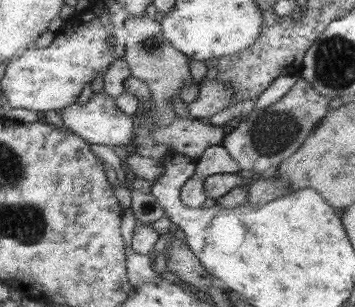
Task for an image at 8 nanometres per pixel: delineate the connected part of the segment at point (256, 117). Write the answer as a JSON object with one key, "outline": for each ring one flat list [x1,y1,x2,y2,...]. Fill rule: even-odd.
{"outline":[[300,76,280,101,265,109,252,111,236,127,228,130,222,145,239,163,240,170,253,171,256,175,271,173,282,161,296,153,316,128,322,117,322,101,323,97,310,82]]}

